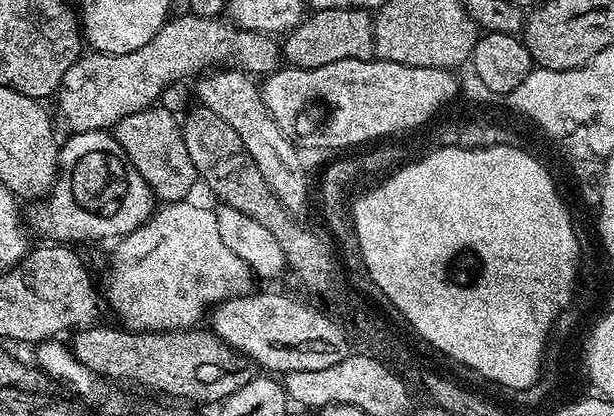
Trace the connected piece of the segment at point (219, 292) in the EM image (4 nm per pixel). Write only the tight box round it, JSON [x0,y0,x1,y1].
[103,199,255,331]

